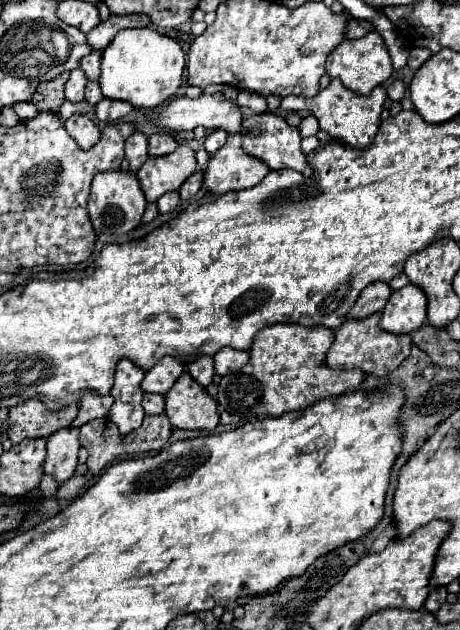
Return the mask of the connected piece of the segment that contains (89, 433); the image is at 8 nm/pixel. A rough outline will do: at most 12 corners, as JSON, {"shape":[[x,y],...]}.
{"shape":[[165,413],[121,435],[109,417],[79,429],[93,475],[123,455],[167,447]]}

